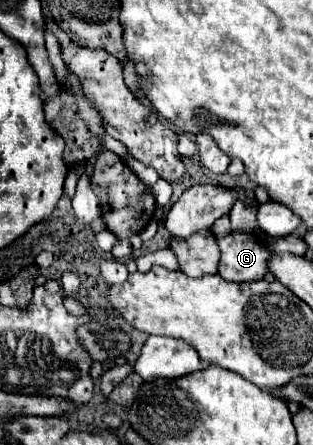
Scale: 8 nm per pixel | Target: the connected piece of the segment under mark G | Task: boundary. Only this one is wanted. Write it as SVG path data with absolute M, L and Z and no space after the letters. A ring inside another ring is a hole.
M233 231L219 239L219 247L219 275L225 281L259 281L269 271L267 259L271 251L255 235Z

